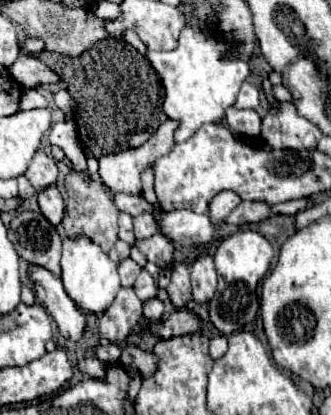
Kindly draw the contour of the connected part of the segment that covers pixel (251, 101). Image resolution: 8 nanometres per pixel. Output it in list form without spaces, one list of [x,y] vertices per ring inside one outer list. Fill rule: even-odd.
[[[243,82],[235,106],[237,108],[259,108],[259,90],[253,84]]]

